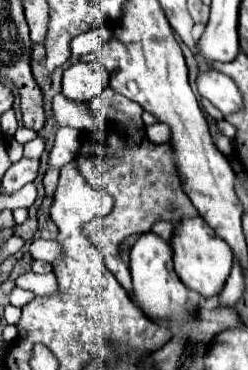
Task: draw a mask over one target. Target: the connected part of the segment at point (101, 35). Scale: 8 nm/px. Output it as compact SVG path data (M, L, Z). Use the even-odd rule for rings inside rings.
M101 25L101 27L95 27L95 29L89 29L81 35L77 35L73 41L71 41L71 51L73 55L85 55L85 53L97 53L103 43L107 43L111 37L111 31L107 25Z

